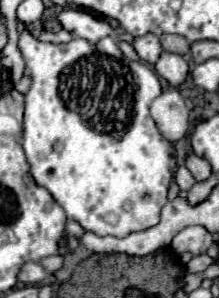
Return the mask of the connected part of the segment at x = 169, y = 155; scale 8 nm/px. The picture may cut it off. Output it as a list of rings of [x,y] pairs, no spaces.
[[[24,27],[20,31],[18,49],[32,73],[32,85],[24,105],[22,145],[36,183],[46,187],[64,209],[66,217],[78,221],[84,231],[124,237],[158,225],[176,169],[176,149],[172,141],[162,137],[150,117],[150,103],[162,93],[156,71],[140,61],[126,59],[118,41],[112,37],[104,37],[98,43],[72,39],[70,43],[54,45],[38,41]]]

